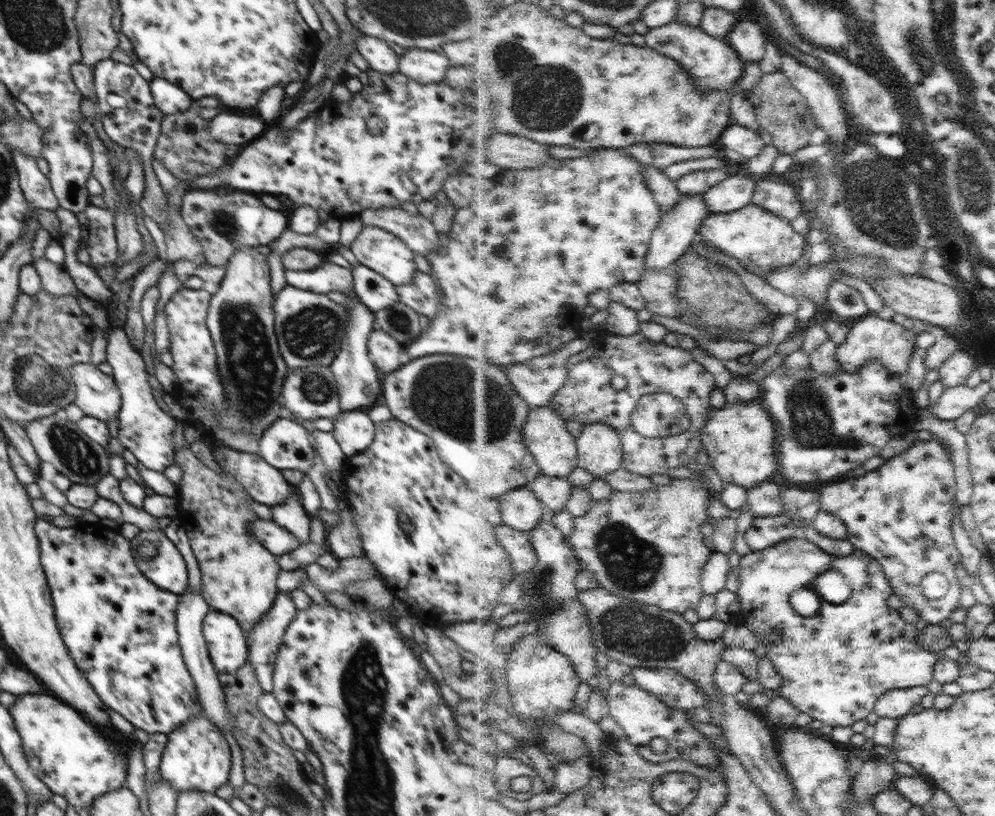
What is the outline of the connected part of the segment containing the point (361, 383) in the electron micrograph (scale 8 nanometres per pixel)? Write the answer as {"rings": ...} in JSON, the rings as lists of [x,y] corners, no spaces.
{"rings":[[[353,292],[346,294],[346,296],[353,298],[353,300],[350,300],[348,306],[345,307],[350,308],[350,310],[346,310],[346,331],[341,348],[329,365],[337,382],[337,392],[341,408],[340,414],[352,410],[366,411],[368,406],[376,404],[379,401],[378,398],[382,396],[380,384],[382,376],[378,376],[380,372],[372,362],[367,348],[368,337],[373,331],[372,324],[374,322],[375,313],[367,306],[364,306]]]}

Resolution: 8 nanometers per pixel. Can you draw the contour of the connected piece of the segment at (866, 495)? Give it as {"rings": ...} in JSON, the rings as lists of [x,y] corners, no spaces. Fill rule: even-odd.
{"rings":[[[937,439],[920,440],[902,454],[897,455],[877,468],[868,471],[864,477],[846,478],[823,486],[822,508],[838,514],[849,526],[849,539],[866,551],[872,558],[877,558],[882,566],[885,566],[886,574],[893,584],[894,592],[902,601],[917,611],[920,619],[924,619],[928,625],[940,625],[944,620],[950,618],[954,608],[960,604],[960,582],[954,574],[956,564],[960,562],[960,551],[952,540],[950,522],[952,522],[952,498],[957,494],[957,482],[954,482],[954,468],[950,462],[950,454],[946,452],[944,444]],[[930,572],[944,574],[950,582],[950,588],[946,590],[946,596],[938,600],[926,598],[918,586],[922,578]]]}

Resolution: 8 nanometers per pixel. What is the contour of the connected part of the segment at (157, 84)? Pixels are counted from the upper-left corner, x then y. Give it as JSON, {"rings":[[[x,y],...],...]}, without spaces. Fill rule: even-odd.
{"rings":[[[156,78],[149,82],[154,103],[164,115],[171,115],[186,111],[192,105],[194,99],[186,94],[179,86],[166,79]]]}

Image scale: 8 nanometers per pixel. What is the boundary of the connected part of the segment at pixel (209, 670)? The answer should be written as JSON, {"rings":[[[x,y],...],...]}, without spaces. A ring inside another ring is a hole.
{"rings":[[[189,585],[182,594],[178,594],[176,627],[179,635],[179,646],[188,673],[192,676],[192,681],[197,691],[197,699],[203,707],[204,714],[218,728],[222,728],[224,732],[232,734],[232,725],[230,725],[232,717],[230,717],[230,711],[226,709],[227,703],[223,694],[222,684],[219,682],[218,672],[214,669],[203,636],[203,621],[210,610],[212,608],[204,600],[201,592],[192,592]]]}

